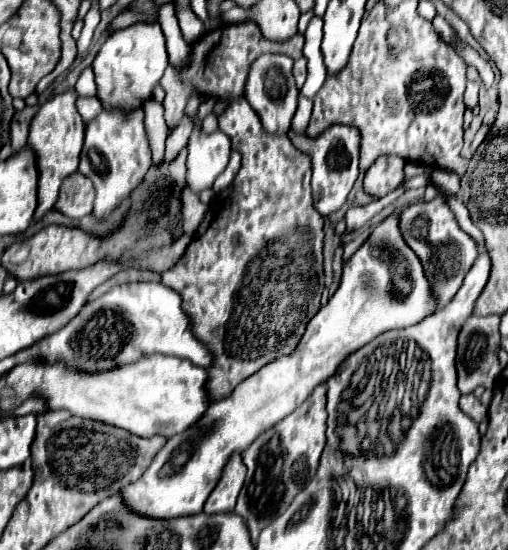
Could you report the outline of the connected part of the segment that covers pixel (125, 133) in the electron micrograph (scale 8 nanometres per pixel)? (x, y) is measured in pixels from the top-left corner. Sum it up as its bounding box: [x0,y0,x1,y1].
[80,111,152,217]

